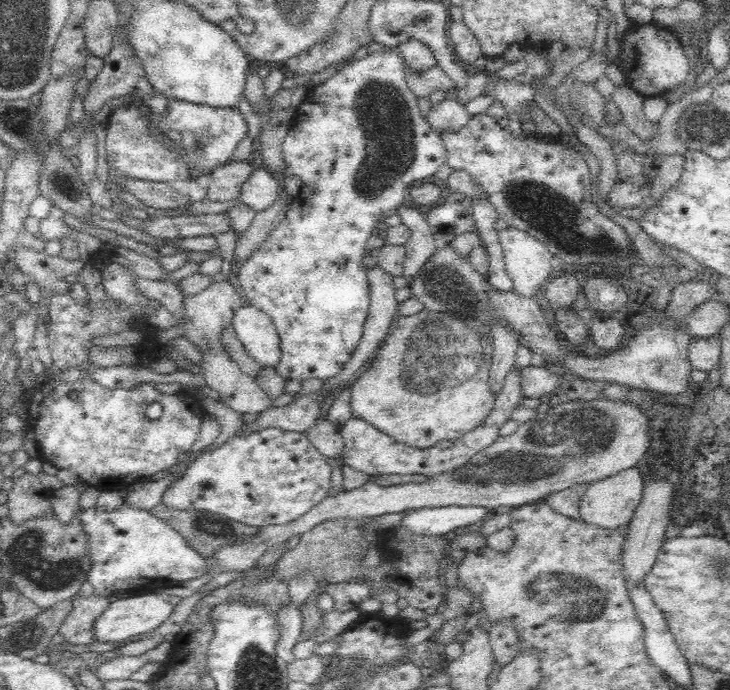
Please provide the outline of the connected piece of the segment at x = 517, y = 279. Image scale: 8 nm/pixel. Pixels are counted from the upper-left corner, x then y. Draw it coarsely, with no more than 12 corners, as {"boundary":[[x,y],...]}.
{"boundary":[[516,228],[499,229],[513,293],[543,290],[553,257]]}

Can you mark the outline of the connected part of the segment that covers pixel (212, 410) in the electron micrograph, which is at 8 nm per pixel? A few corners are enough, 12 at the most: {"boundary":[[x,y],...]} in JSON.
{"boundary":[[201,395],[201,403],[221,426],[218,438],[203,451],[212,452],[239,435],[244,422],[221,401]]}

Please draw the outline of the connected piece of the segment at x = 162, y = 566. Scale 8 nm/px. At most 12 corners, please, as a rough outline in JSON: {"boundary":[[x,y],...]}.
{"boundary":[[126,501],[81,509],[96,595],[209,569],[167,521]]}

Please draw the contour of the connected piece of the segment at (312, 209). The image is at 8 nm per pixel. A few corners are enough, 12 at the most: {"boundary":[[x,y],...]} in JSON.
{"boundary":[[395,50],[307,92],[302,189],[239,268],[324,382],[368,318],[380,216],[448,165]]}

